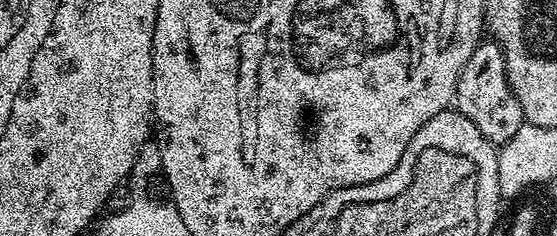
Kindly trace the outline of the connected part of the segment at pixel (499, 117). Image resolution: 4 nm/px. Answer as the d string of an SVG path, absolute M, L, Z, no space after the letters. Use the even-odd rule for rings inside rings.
M480 40L473 55L469 55L469 61L465 63L457 79L453 105L461 115L465 115L465 119L476 124L481 135L485 135L485 139L489 139L496 147L501 147L509 139L513 139L513 135L517 135L519 128L525 124L521 103L517 103L509 87L505 59L498 41Z

